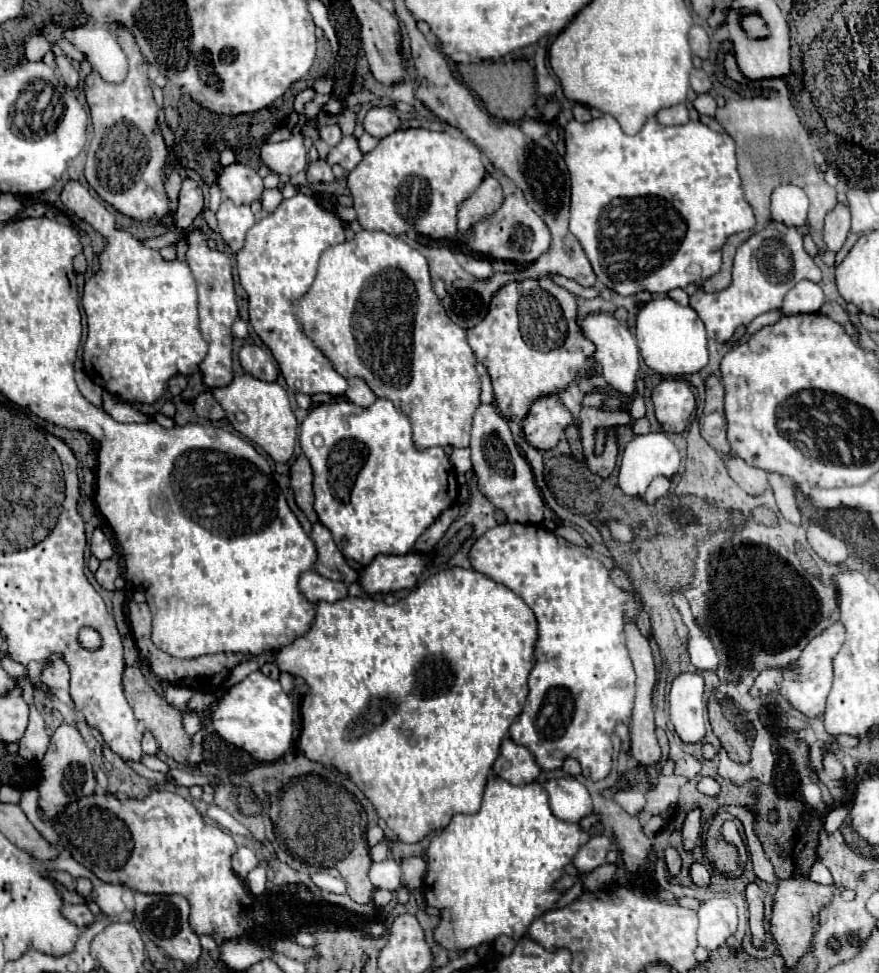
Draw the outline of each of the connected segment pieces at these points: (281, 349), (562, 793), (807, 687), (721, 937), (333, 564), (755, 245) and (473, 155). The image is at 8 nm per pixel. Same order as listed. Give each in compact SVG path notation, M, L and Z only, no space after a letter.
M297 193L285 199L275 213L257 221L245 237L245 247L237 251L239 279L249 295L251 325L277 359L289 389L299 393L343 395L347 389L345 377L341 377L329 359L303 335L291 307L291 301L299 299L311 287L321 253L343 241L345 231L341 219L325 211L313 197Z
M573 777L549 779L545 789L547 789L549 805L555 817L563 821L579 823L583 817L593 813L589 791L577 779Z
M835 623L831 625L829 629L825 629L819 637L815 637L803 651L801 659L795 663L795 671L791 669L785 669L783 673L777 671L777 669L769 669L765 673L759 675L759 679L755 681L753 685L753 695L765 695L773 689L779 689L787 701L793 703L795 709L799 709L801 713L805 713L809 719L817 717L817 715L823 715L825 711L825 699L829 695L829 689L831 689L831 677L833 677L833 665L831 665L831 659L837 655L837 651L841 649L843 645L843 639L845 639L845 627L841 623Z
M713 897L699 907L699 945L713 951L735 933L737 907L729 897Z
M315 523L313 531L311 531L311 539L315 541L317 551L319 551L319 559L317 559L317 567L315 567L315 571L319 575L333 579L333 581L345 581L345 583L355 583L359 579L359 573L347 563L347 559L335 545L335 541L325 525Z
M773 221L763 231L749 237L735 255L733 283L719 293L695 293L691 295L691 307L705 323L707 337L719 343L731 339L739 325L749 325L757 315L775 311L781 307L785 293L801 279L813 283L821 281L821 269L815 265L803 249L803 235L795 227L785 227Z
M399 129L379 141L363 161L349 173L347 185L353 195L353 207L363 229L385 231L389 235L401 235L417 231L433 239L451 239L457 233L457 205L469 197L485 177L481 151L463 135L455 137L449 131L427 129Z

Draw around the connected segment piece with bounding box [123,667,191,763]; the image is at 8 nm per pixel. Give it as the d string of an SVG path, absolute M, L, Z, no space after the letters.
M125 667L125 673L123 673L123 691L125 691L125 697L127 697L127 701L129 701L129 705L131 705L133 713L135 713L135 717L137 717L137 719L153 733L153 737L157 739L159 749L161 749L165 755L173 757L175 761L187 763L187 755L189 755L189 751L191 751L191 739L189 739L189 735L185 733L183 725L181 725L183 713L177 711L175 707L171 707L165 699L161 699L161 697L153 691L153 687L151 687L151 685L145 681L145 677L141 675L139 667Z

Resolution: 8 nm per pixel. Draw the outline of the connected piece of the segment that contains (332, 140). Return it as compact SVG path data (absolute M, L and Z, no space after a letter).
M325 125L325 127L319 127L319 135L321 139L329 145L329 147L335 147L339 141L341 141L341 129L339 125Z

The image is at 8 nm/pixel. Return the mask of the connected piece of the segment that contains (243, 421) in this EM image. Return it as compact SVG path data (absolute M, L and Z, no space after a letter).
M251 375L235 377L227 387L213 389L215 399L227 413L231 425L249 437L253 443L261 445L273 461L289 463L293 457L295 441L297 441L297 419L289 407L289 397L279 383L265 383Z

